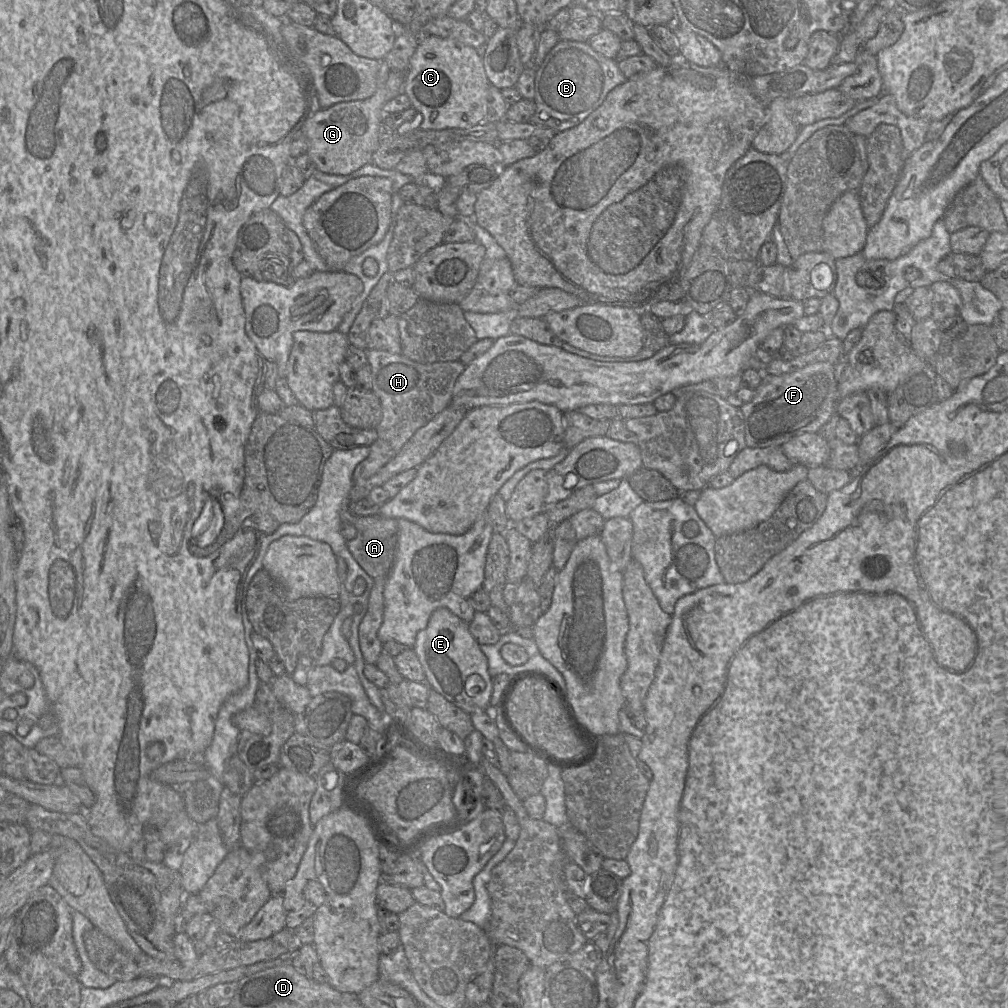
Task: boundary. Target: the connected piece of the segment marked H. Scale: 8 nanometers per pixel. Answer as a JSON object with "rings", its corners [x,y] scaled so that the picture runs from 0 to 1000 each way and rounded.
{"rings":[[[363,347],[363,353],[369,369],[369,388],[376,394],[379,404],[379,416],[373,424],[375,436],[385,439],[394,449],[415,426],[446,402],[451,379],[462,363],[455,357],[419,361],[399,351],[379,347]]]}

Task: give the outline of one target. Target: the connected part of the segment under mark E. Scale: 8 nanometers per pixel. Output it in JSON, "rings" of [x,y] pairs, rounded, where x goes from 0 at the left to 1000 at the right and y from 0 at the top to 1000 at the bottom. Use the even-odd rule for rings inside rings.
{"rings":[[[443,603],[432,605],[424,622],[414,628],[411,646],[419,660],[422,677],[427,684],[466,709],[472,705],[486,704],[489,676],[484,667],[484,655],[477,646],[476,639],[467,630],[464,618]],[[469,669],[477,671],[481,681],[471,691],[466,691],[461,680],[464,672]]]}

